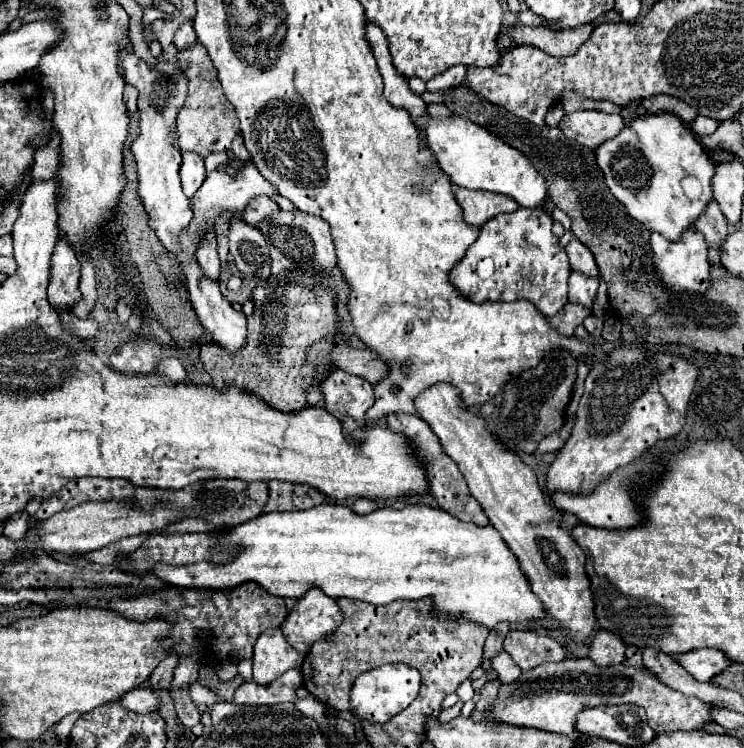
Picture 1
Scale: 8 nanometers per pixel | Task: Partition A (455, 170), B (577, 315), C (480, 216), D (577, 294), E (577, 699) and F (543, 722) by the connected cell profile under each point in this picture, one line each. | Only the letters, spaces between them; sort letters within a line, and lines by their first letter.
A
B
C
D
E F

